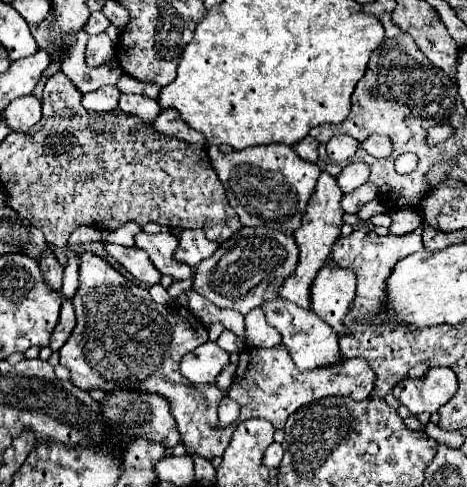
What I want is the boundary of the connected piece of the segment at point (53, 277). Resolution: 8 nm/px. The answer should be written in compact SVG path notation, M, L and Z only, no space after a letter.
M52 252L42 254L42 256L44 256L44 258L40 260L40 270L42 270L44 282L46 282L62 300L66 300L66 296L62 294L62 272L64 272L62 264L54 258Z

